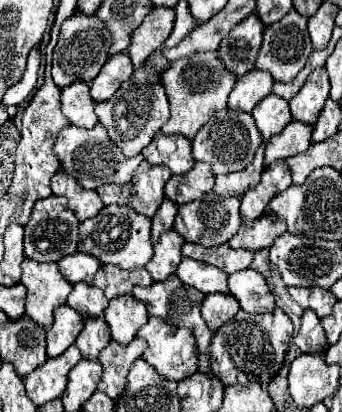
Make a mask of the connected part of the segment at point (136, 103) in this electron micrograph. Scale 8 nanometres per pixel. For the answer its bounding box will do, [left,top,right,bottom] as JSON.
[95,51,169,157]

